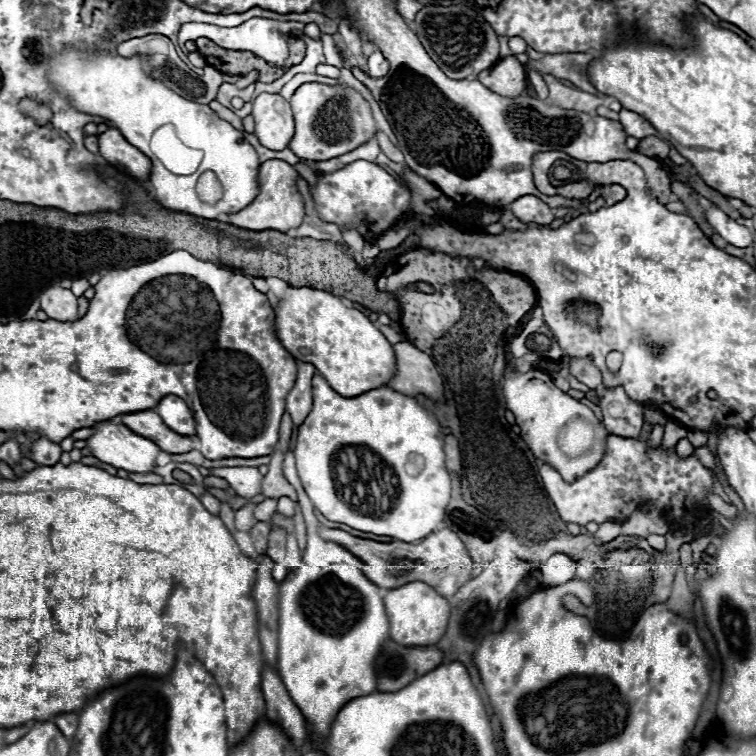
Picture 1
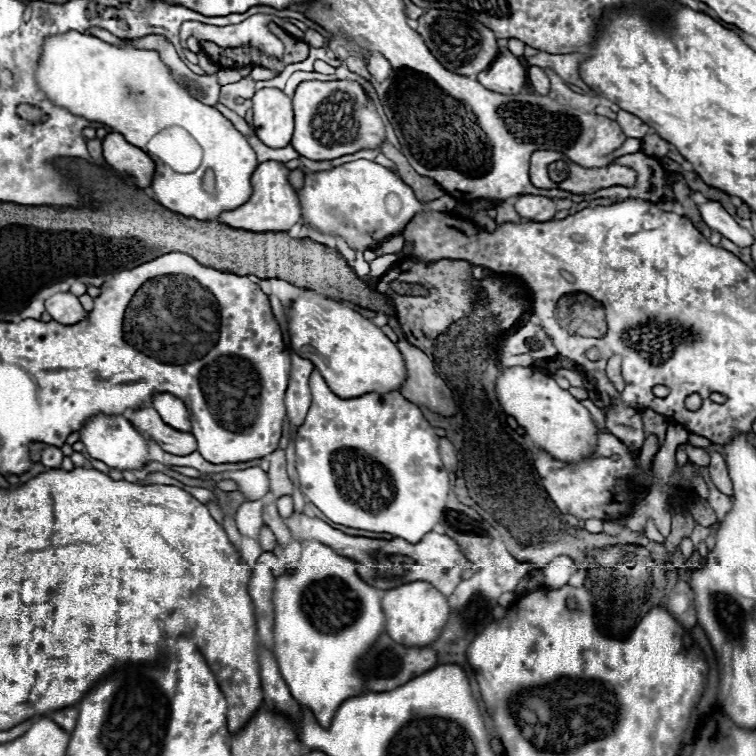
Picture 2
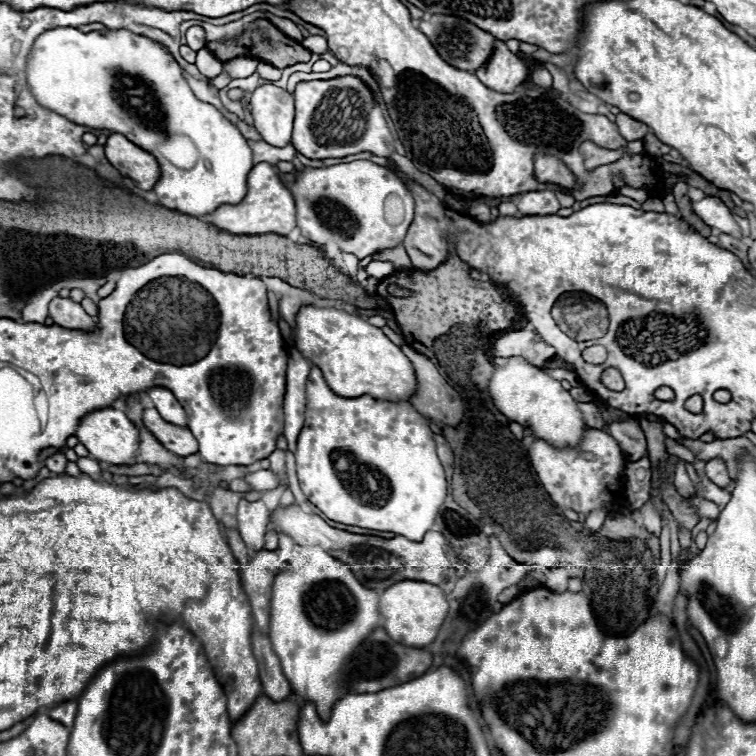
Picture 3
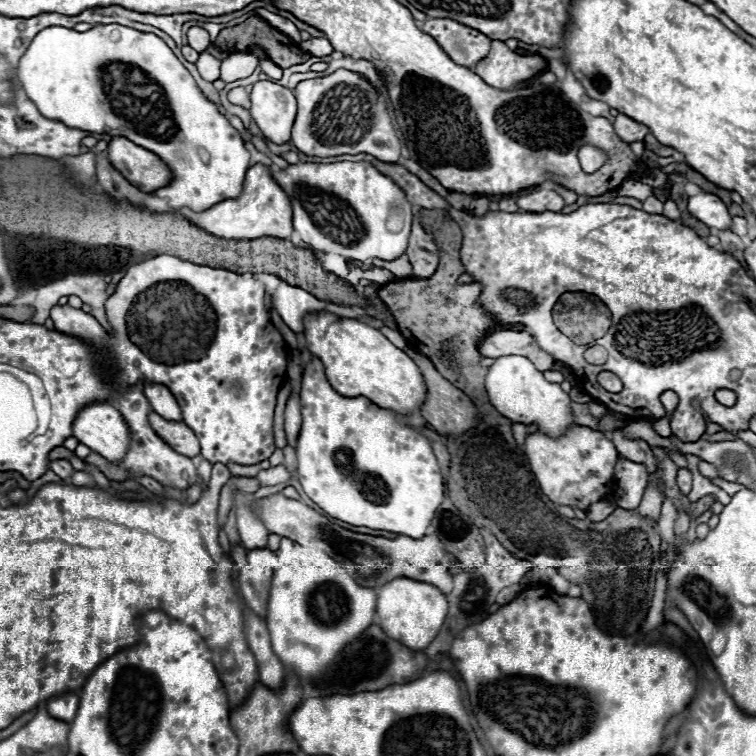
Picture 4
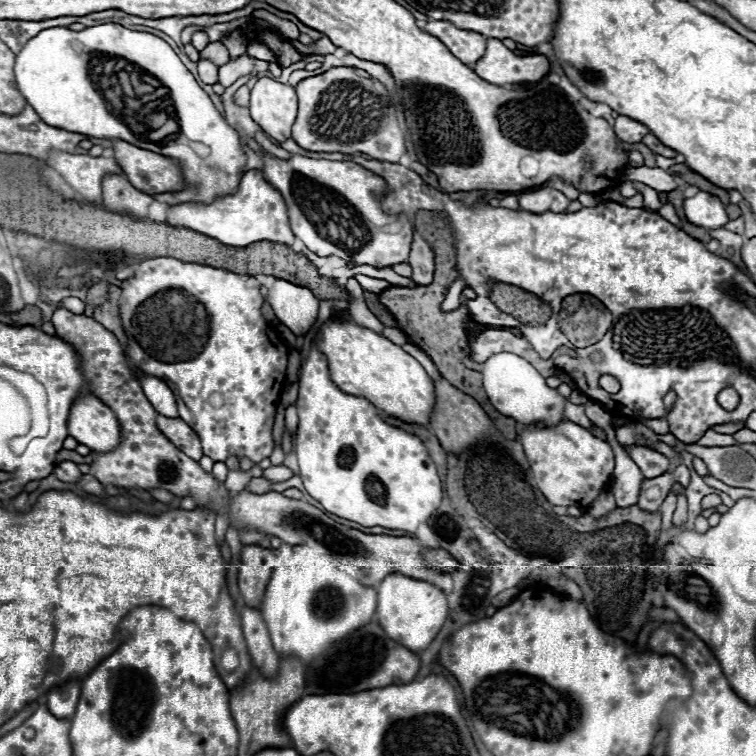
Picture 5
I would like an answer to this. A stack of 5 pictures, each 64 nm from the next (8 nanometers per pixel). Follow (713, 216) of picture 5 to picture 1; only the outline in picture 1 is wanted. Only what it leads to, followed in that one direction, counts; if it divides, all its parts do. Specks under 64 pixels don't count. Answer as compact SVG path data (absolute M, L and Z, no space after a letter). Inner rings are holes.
M720 208L714 210L706 210L706 218L710 222L710 226L732 246L736 248L748 248L752 246L754 238L750 234L750 230L746 226L736 224L732 218L728 218Z

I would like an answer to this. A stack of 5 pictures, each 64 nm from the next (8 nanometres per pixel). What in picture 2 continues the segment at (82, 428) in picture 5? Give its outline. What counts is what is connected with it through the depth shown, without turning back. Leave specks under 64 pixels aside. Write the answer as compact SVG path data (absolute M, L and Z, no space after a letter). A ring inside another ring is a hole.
M98 414L94 418L90 418L84 426L82 426L82 436L80 440L86 446L86 452L96 458L102 460L104 464L108 464L110 468L120 468L120 470L142 470L148 462L150 462L150 446L148 440L126 420L126 416L118 414L118 416L104 416Z

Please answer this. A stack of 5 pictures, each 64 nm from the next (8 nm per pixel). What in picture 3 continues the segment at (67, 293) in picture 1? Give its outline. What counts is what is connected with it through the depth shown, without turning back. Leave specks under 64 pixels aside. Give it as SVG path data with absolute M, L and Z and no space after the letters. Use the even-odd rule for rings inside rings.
M54 298L48 304L50 318L62 328L78 328L78 330L94 330L96 320L84 312L84 308L72 298Z

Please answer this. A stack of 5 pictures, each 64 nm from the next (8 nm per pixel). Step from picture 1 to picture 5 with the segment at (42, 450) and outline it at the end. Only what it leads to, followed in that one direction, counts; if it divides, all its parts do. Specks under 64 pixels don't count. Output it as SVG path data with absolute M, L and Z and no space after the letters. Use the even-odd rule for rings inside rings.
M58 462L56 466L54 466L54 474L62 480L62 482L76 482L80 476L82 476L82 472L76 468L76 464L74 462Z

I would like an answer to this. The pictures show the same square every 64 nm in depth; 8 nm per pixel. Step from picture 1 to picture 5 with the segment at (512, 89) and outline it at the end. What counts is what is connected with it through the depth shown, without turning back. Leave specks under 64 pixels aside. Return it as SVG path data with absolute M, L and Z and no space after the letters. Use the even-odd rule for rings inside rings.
M490 38L486 54L474 64L474 72L490 84L506 86L516 82L534 82L548 74L550 62L542 54L516 56L502 40Z

